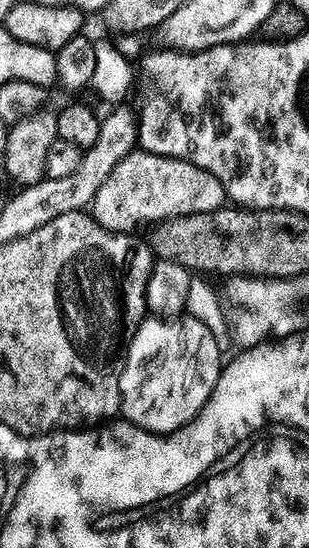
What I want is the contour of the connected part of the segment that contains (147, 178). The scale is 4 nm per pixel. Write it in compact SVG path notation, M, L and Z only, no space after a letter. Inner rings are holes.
M136 151L116 167L97 191L93 216L102 229L108 229L113 234L131 235L142 225L158 226L178 221L181 217L212 213L224 208L228 201L226 184L208 169L188 161L178 161L175 157L158 157Z

